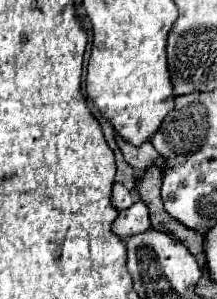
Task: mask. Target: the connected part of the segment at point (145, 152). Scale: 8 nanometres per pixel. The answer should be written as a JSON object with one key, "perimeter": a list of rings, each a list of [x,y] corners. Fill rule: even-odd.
{"perimeter":[[[116,136],[116,142],[118,142],[118,148],[120,148],[120,152],[124,154],[124,158],[126,158],[126,162],[130,164],[130,166],[134,166],[138,172],[144,172],[144,170],[148,170],[152,164],[156,164],[160,170],[166,170],[166,160],[162,158],[162,154],[158,154],[156,152],[156,148],[152,146],[152,142],[144,142],[140,148],[132,148],[130,144],[126,144],[126,142],[122,142],[122,138],[118,138]]]}

